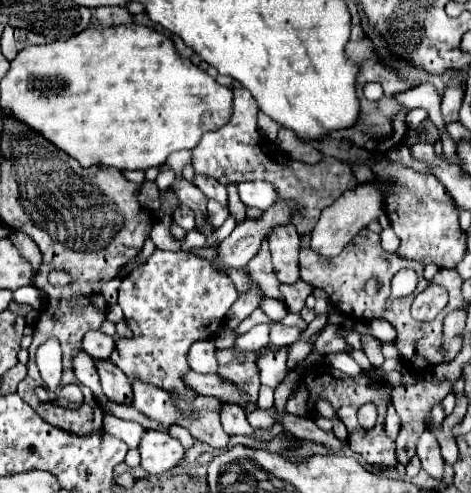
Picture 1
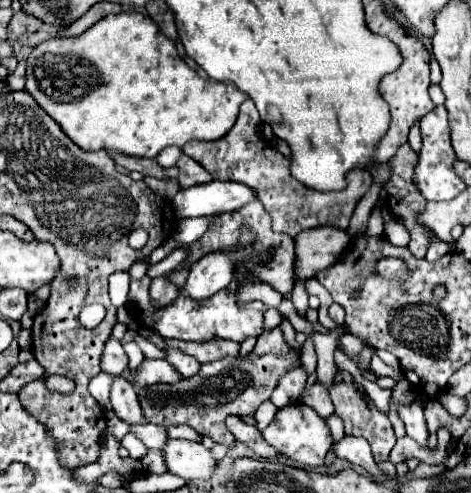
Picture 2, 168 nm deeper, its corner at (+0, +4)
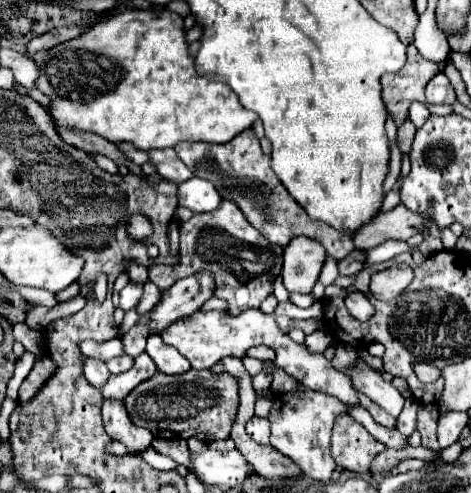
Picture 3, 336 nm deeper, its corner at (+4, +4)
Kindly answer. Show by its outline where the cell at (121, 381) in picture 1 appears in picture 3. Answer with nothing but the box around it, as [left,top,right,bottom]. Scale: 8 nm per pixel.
[103,401,153,455]

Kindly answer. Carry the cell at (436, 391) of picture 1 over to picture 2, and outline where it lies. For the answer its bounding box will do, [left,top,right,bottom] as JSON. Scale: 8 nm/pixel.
[389,435,445,465]

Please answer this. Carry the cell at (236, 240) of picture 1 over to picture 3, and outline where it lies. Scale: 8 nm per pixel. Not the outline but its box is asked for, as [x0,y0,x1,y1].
[149,271,213,335]

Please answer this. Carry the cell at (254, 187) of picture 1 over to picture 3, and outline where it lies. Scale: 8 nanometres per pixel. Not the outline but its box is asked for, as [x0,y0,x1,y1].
[179,177,221,213]

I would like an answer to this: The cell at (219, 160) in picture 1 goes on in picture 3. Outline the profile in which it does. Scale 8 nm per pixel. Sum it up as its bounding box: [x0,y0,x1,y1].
[175,129,353,259]

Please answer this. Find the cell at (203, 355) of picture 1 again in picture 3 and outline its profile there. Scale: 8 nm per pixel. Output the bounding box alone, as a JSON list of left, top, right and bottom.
[147,335,191,375]

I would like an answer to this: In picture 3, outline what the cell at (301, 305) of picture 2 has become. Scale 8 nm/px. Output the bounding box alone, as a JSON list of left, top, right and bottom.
[283,237,325,293]

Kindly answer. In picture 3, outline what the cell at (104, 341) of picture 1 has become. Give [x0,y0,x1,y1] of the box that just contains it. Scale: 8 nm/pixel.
[107,355,133,373]

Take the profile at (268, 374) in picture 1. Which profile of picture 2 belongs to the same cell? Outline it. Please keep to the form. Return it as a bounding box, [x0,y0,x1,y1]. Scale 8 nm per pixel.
[271,372,307,409]

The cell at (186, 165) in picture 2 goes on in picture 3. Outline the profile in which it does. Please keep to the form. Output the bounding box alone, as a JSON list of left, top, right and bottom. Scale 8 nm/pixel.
[149,149,193,185]

